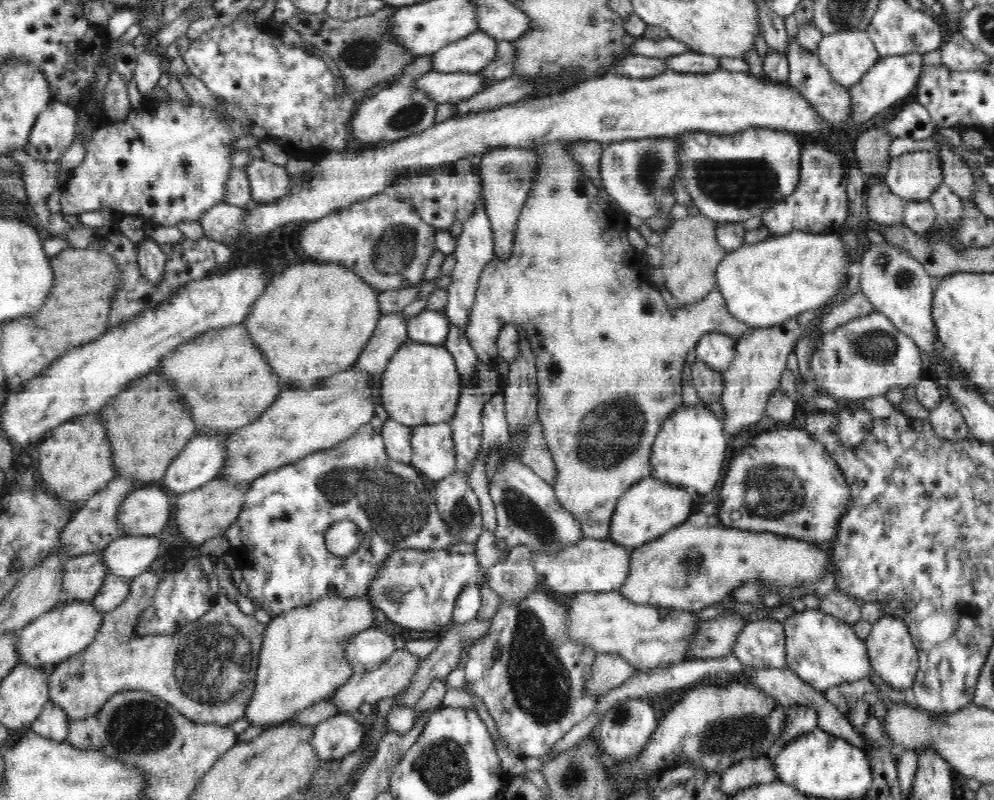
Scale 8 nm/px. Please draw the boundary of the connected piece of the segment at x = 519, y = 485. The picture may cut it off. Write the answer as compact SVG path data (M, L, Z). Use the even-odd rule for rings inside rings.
M509 453L508 458L503 460L503 466L499 467L497 473L492 477L488 484L488 491L492 495L494 507L496 507L496 530L495 535L504 538L506 550L514 549L519 544L528 544L531 549L540 549L546 553L553 553L556 549L569 545L570 543L580 542L581 526L572 513L561 508L556 502L556 493L553 486L550 486L540 475L528 468L518 456Z

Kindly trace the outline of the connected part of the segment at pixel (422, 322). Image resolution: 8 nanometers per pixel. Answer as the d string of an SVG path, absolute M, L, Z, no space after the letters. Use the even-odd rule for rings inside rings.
M424 309L407 320L408 340L428 345L444 345L451 322L445 311Z

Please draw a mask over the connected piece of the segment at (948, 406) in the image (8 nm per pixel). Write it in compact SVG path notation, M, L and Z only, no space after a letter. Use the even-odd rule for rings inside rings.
M947 397L929 412L929 424L940 438L946 441L962 441L972 438L964 417L956 403Z

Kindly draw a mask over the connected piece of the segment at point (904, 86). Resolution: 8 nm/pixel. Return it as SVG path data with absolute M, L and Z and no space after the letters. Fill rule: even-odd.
M918 53L879 57L878 62L870 68L862 80L854 88L847 90L852 98L852 104L855 106L853 109L855 124L861 125L868 122L872 116L882 112L884 108L890 108L898 100L910 96L918 88L922 66L922 54Z

